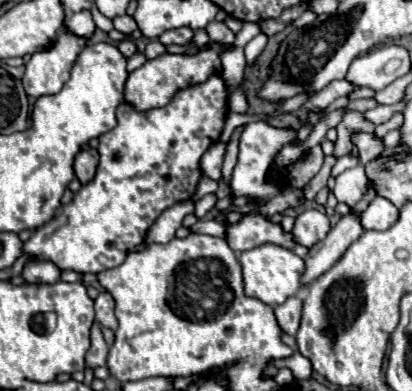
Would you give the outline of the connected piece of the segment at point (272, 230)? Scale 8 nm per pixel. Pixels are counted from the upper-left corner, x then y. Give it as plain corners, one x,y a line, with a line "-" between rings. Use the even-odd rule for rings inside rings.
246,214
238,224
228,224
228,246
236,252
244,252
266,242
280,244
290,250
296,246
292,242
292,234
284,234
280,224
272,224
260,214

